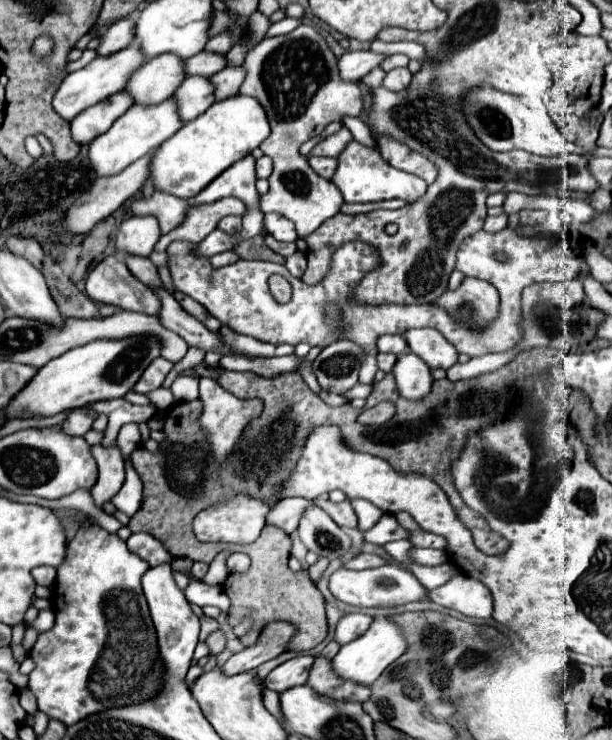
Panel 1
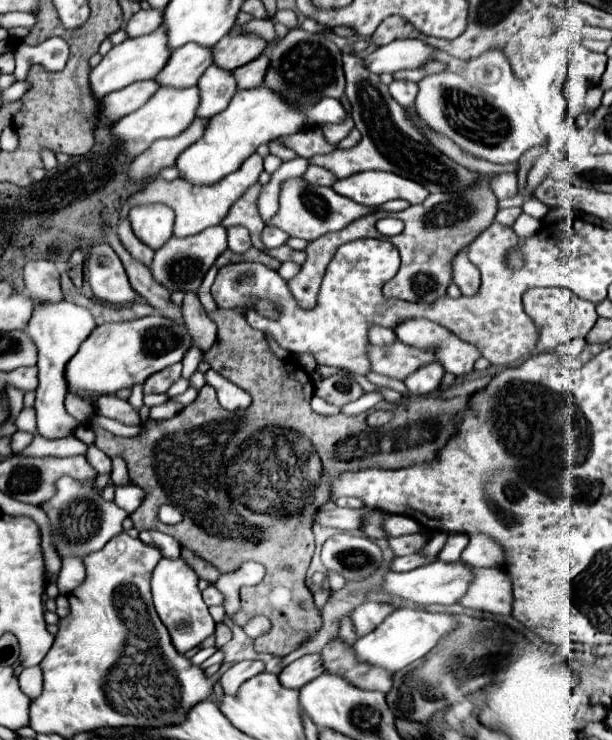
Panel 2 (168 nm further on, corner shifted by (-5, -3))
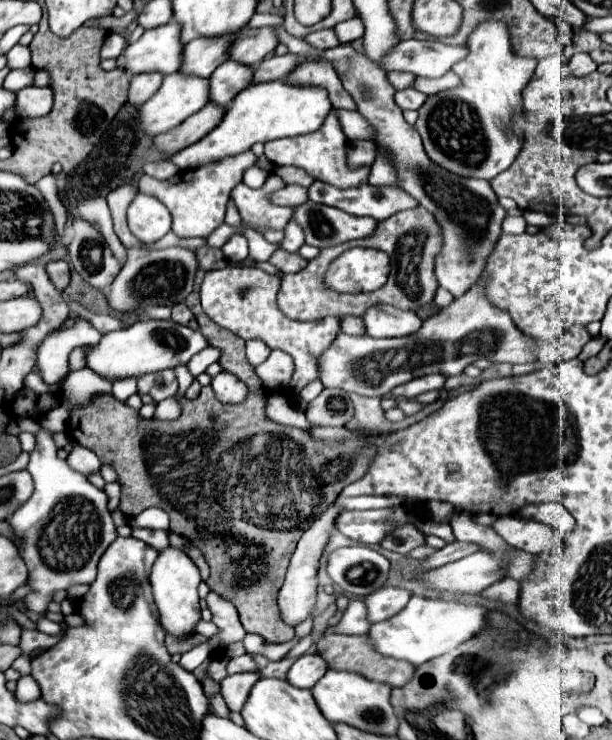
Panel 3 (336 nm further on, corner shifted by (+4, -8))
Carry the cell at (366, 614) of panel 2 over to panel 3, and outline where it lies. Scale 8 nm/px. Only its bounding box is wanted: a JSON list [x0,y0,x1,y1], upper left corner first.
[364,587,411,623]

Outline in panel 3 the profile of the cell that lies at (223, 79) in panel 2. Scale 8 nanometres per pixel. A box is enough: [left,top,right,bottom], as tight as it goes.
[210,61,252,107]

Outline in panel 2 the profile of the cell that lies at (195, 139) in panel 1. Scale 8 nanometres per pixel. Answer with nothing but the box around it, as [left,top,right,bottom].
[177,86,345,184]

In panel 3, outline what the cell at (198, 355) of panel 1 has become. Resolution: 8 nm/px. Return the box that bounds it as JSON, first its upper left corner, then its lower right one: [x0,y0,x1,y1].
[172,303,198,329]

